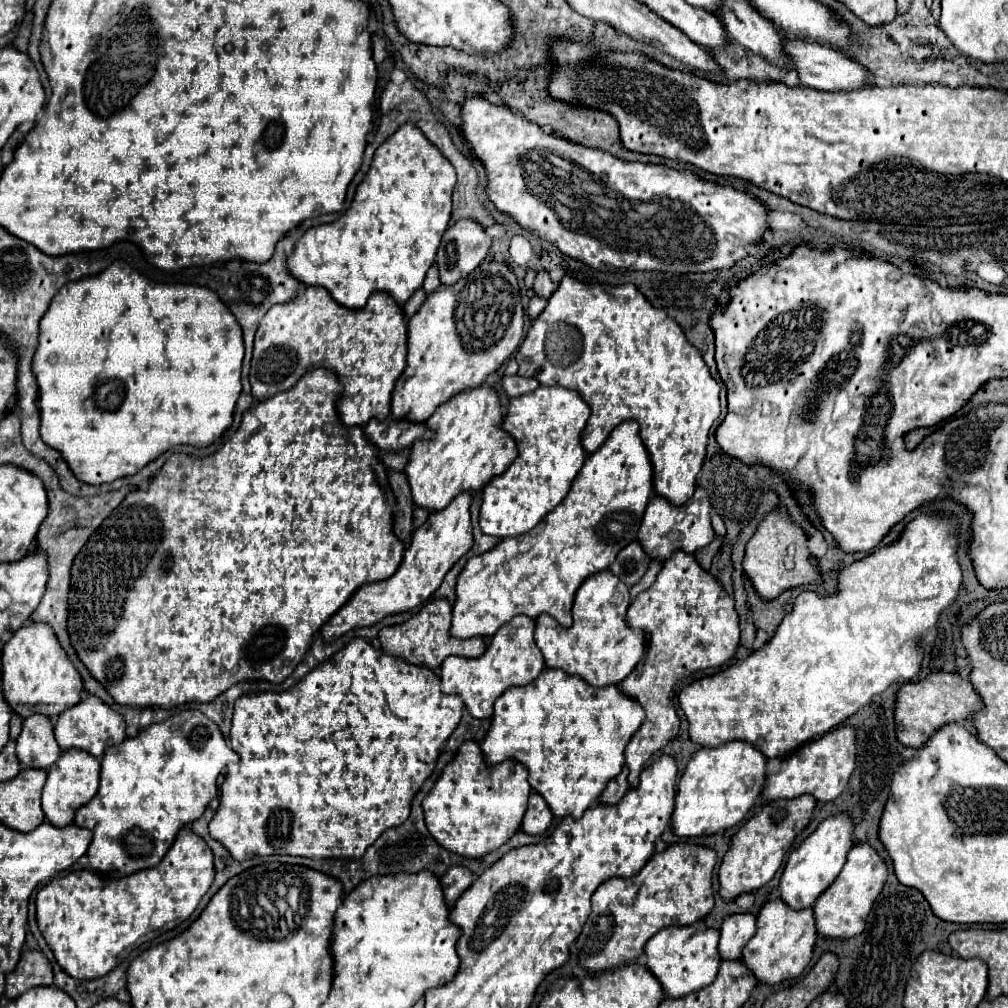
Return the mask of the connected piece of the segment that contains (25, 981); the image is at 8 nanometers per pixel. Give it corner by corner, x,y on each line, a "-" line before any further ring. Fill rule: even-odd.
26,950
16,970
6,976
6,996
12,1000
36,986
52,986
52,966
40,950

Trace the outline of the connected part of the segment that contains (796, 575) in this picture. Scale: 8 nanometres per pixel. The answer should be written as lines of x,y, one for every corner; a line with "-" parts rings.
774,508
764,516
758,530
746,544
744,576
752,582
760,600
766,600
766,602
778,598
784,590
790,590
802,584
822,582
822,574
818,566
814,564
812,554
808,550
806,532
792,520
788,512
782,512
780,508

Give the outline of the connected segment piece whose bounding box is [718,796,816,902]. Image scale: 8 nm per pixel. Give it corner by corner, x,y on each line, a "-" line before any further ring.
800,796
800,798
794,798
794,800
770,802
770,804
762,806
762,810
756,816
752,816
734,834
730,850
726,852
726,856
724,856
722,864
720,864
720,870
718,870
722,900
726,900
726,902
734,900
740,894
754,892
754,890
762,888
766,882
772,880
772,876
776,874
776,870
784,862
784,856
790,850
794,838
810,822
814,806
816,806
816,800
812,796

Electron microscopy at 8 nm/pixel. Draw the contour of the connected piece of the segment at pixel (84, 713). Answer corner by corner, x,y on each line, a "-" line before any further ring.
92,694
82,698
76,706
68,708
64,714
60,714
54,724
54,736
62,750
78,748
78,750
84,750
96,758
100,758
104,754
104,750
108,748
108,742
114,742
114,744
124,742
124,738
126,738
124,730
126,730
124,718

